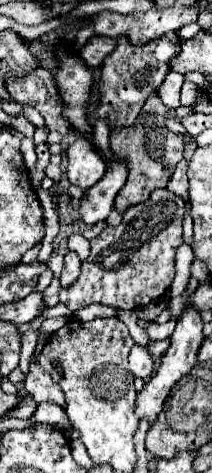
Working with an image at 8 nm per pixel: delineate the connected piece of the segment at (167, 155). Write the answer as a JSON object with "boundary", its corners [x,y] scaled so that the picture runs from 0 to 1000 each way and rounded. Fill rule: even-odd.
{"boundary":[[[736,205],[708,209],[698,230],[708,230],[708,222],[726,222],[726,235],[717,235],[717,239],[679,230],[679,235],[660,239],[660,252],[642,252],[642,260],[632,260],[623,268],[585,268],[585,277],[528,277],[528,281],[519,281],[519,315],[528,315],[538,332],[547,332],[547,336],[585,336],[594,349],[604,349],[604,378],[594,378],[585,395],[557,404],[557,412],[547,412],[547,442],[557,442],[566,455],[585,455],[604,438],[651,433],[651,429],[679,429],[679,425],[708,416],[717,404],[736,404],[736,400],[755,400],[755,395],[783,395],[792,383],[802,383],[802,374],[811,374],[811,366],[821,366],[821,357],[830,357],[830,345],[868,332],[868,328],[858,328],[858,323],[868,323],[858,290],[849,290],[849,281],[830,281],[830,277],[802,268],[802,256],[830,256],[830,243],[821,243],[821,239],[783,239],[783,226],[774,226],[774,222],[755,218],[755,209],[736,209]]]}

